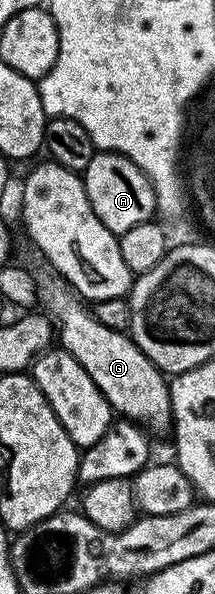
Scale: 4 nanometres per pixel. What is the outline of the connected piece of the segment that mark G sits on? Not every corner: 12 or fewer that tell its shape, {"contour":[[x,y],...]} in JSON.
{"contour":[[68,287],[39,300],[118,417],[173,423],[169,380]]}

